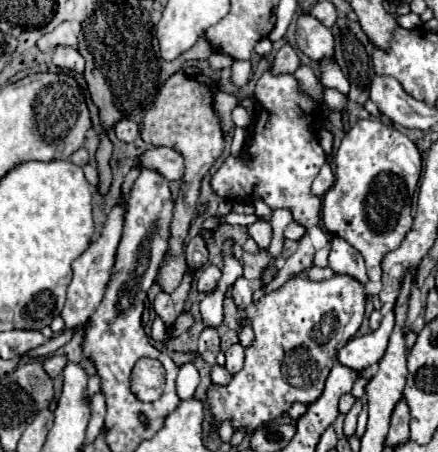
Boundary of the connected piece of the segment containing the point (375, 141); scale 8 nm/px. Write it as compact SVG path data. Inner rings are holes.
M377 117L357 121L343 137L337 153L335 153L335 183L323 197L323 223L331 235L343 237L351 247L355 247L367 265L367 275L371 281L381 281L381 261L385 253L399 249L405 233L413 229L411 217L411 201L421 177L421 153L417 145L399 133L397 129L389 127Z

